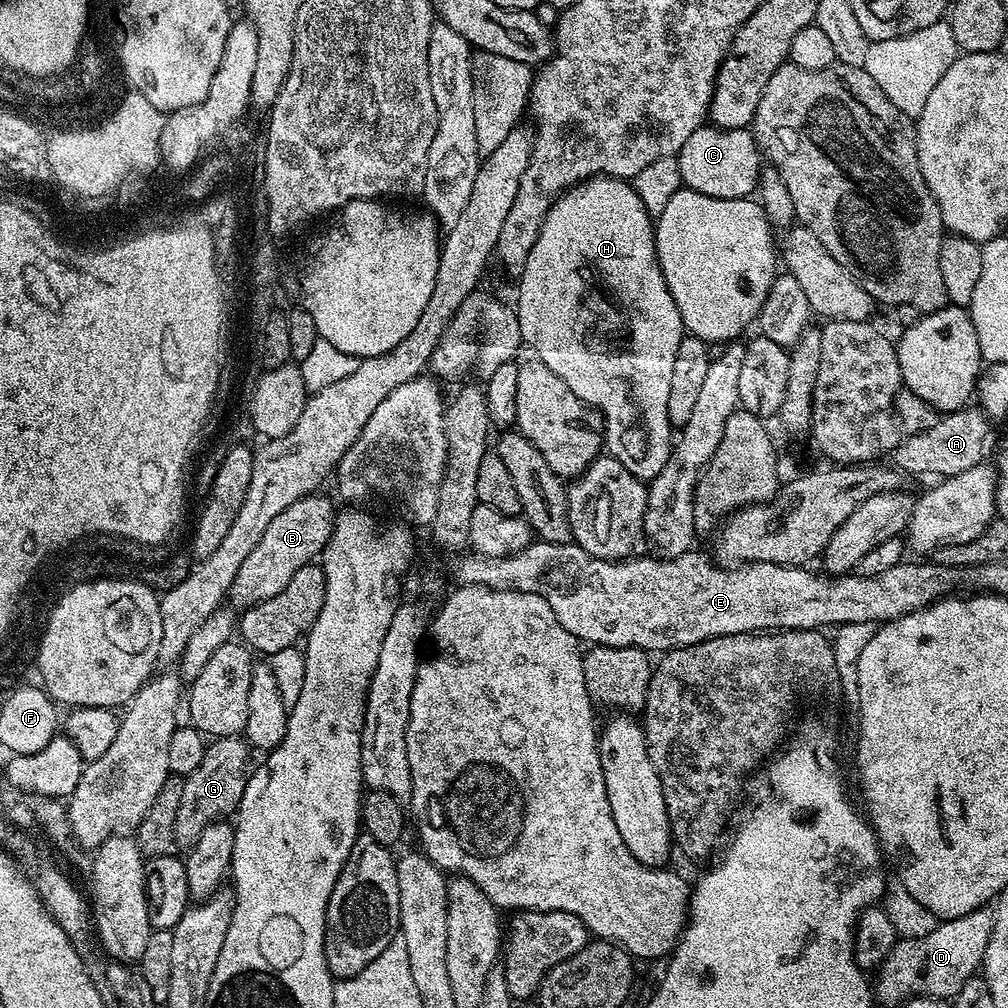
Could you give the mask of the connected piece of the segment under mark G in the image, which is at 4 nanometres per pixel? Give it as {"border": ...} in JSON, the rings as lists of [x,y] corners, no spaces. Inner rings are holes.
{"border":[[[222,736],[208,744],[202,766],[184,777],[178,802],[177,845],[190,846],[202,834],[202,830],[206,830],[206,826],[210,826],[215,820],[231,817],[239,808],[250,775],[248,751],[250,745],[247,739],[240,736]]]}

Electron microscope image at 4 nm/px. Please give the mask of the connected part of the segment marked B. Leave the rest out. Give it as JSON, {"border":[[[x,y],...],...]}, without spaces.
{"border":[[[320,495],[303,496],[298,502],[286,506],[282,514],[270,518],[270,526],[266,526],[258,546],[250,550],[246,562],[242,562],[238,574],[234,574],[230,593],[233,609],[253,608],[255,604],[266,602],[266,598],[274,598],[274,594],[282,594],[282,590],[290,586],[290,578],[294,578],[302,566],[313,563],[323,553],[332,527],[336,525],[338,512],[332,509],[326,497]]]}

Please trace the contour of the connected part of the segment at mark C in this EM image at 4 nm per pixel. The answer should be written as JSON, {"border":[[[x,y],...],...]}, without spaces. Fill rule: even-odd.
{"border":[[[702,126],[686,140],[676,157],[681,183],[708,197],[747,199],[759,185],[762,154],[749,129]]]}

